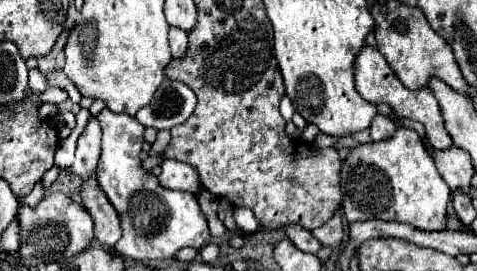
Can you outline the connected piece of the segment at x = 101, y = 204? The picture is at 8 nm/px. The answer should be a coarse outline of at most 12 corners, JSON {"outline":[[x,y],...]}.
{"outline":[[97,171],[81,179],[81,205],[93,215],[95,241],[113,247],[119,217]]}

